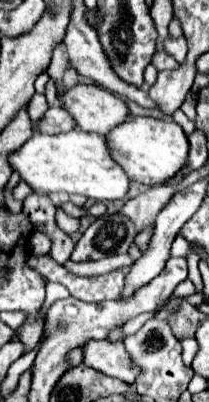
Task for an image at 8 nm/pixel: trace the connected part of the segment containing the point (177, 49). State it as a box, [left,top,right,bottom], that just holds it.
[164,36,186,62]

